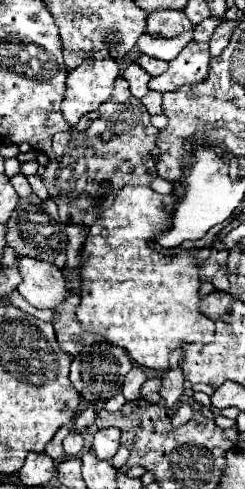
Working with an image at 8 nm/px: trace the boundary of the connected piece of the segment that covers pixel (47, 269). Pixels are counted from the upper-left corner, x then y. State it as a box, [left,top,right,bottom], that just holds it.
[17,256,69,308]

